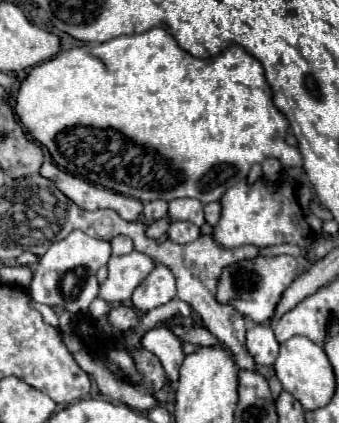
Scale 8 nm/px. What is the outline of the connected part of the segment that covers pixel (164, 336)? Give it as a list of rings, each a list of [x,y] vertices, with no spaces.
[[[154,327],[148,333],[144,333],[142,347],[160,359],[166,375],[176,383],[178,369],[184,359],[182,341],[168,327]]]

